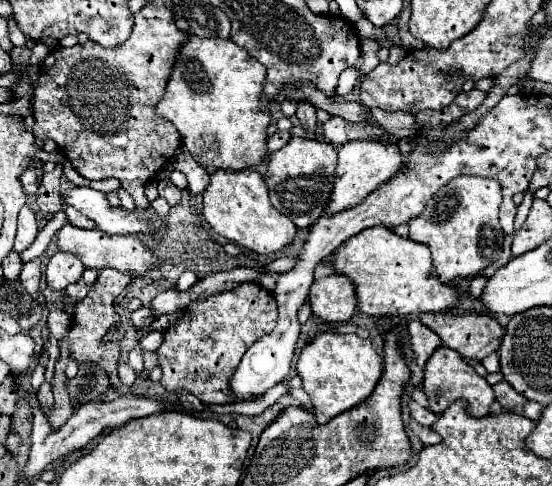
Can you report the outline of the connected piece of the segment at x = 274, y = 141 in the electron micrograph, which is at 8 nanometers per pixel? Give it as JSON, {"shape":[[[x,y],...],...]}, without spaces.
{"shape":[[[275,132],[275,134],[269,138],[269,142],[267,142],[267,154],[270,155],[271,152],[275,152],[277,148],[281,148],[289,138],[291,138],[289,132]]]}

